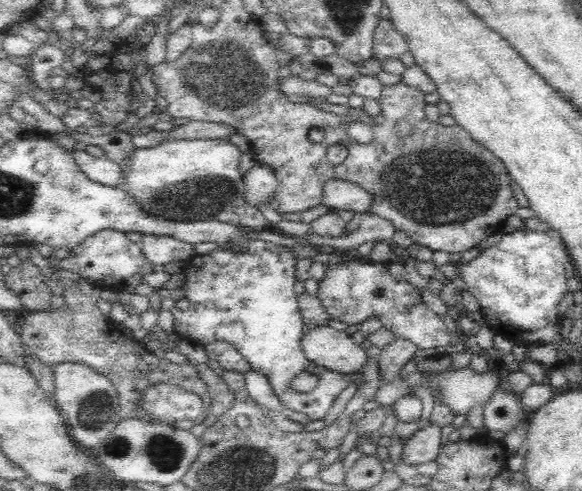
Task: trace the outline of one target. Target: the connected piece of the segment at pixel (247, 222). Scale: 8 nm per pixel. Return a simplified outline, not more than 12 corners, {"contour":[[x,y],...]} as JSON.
{"contour":[[224,139],[136,149],[122,183],[147,215],[271,224]]}

